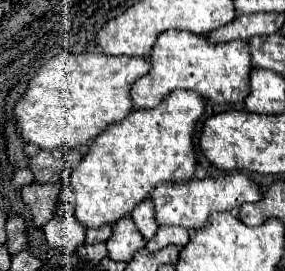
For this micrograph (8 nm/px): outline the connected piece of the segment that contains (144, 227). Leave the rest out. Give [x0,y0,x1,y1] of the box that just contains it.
[131,198,157,240]

